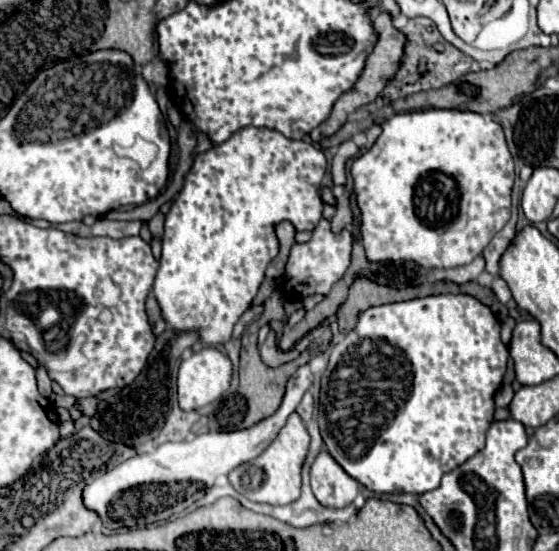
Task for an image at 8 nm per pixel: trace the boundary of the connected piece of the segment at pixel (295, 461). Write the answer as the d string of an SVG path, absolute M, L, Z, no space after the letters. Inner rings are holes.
M291 413L287 425L277 439L253 461L247 461L229 473L231 485L251 501L269 505L287 505L299 497L301 489L301 465L309 449L309 435L297 413ZM247 473L247 475L245 475Z

